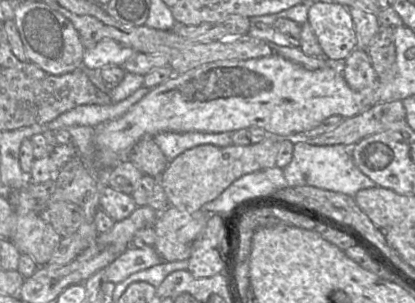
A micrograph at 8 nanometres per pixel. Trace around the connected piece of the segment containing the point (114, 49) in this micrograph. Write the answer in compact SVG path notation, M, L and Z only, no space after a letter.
M111 39L99 41L93 48L85 49L82 68L101 69L106 65L122 66L136 52Z

